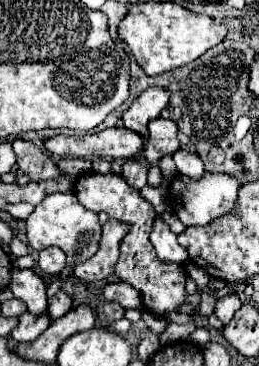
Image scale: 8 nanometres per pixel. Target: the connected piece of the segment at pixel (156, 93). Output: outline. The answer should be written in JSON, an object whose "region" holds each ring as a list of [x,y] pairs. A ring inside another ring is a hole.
{"region":[[[149,87],[145,89],[131,107],[123,113],[123,123],[127,129],[139,133],[143,139],[147,139],[147,123],[151,119],[157,119],[161,111],[169,103],[169,91],[161,87]]]}

